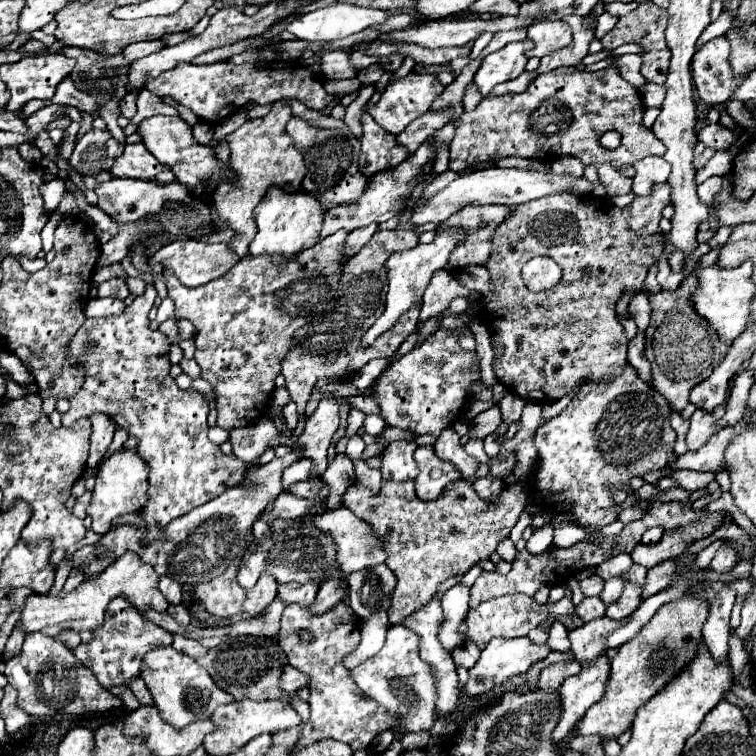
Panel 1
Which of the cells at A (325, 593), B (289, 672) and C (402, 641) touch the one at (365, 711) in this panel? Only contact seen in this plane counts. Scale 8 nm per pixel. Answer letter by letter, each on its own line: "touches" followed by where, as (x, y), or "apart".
A: touches (328, 610)
B: touches (302, 671)
C: touches (373, 700)

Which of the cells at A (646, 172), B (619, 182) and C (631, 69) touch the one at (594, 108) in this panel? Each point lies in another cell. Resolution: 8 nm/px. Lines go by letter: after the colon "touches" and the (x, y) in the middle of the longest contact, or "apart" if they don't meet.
A: touches (647, 156)
B: touches (610, 163)
C: touches (624, 78)

